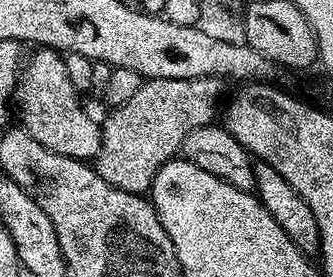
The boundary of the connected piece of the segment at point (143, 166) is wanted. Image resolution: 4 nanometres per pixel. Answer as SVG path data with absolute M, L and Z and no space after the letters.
M201 76L200 78L160 78L159 80L143 79L140 90L136 90L135 96L133 96L128 102L124 102L124 106L120 106L119 108L110 108L109 111L107 111L108 114L106 116L106 121L104 119L101 121L102 145L100 146L100 150L96 157L96 167L100 174L100 178L104 178L104 182L108 182L112 186L116 186L125 192L136 192L139 194L149 193L152 182L160 170L160 166L164 166L169 162L169 160L175 159L175 157L181 153L184 138L188 138L188 134L193 130L193 128L199 128L205 124L215 123L217 116L214 115L216 115L217 112L219 115L220 112L220 104L218 108L218 99L222 96L222 84L223 81L216 76Z

